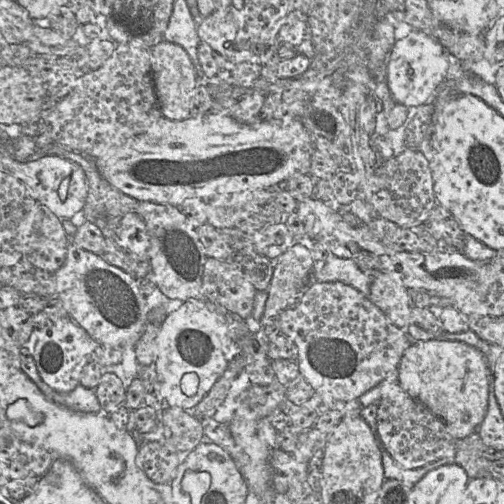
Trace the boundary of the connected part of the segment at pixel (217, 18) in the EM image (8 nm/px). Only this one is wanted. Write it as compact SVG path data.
M232 6L219 8L197 25L199 43L207 43L221 56L230 56L234 50L239 28L233 17Z

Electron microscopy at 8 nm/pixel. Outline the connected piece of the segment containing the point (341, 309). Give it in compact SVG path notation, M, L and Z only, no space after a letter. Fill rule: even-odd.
M311 280L301 297L278 316L278 321L281 332L297 346L296 363L300 374L326 408L357 400L390 372L397 371L403 353L411 345L403 330L392 324L368 296L342 282Z

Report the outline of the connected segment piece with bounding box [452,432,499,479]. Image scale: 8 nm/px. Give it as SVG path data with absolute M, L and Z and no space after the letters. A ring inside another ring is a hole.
M478 432L456 441L454 463L461 466L470 479L489 477L489 467L498 467L485 458L485 445Z

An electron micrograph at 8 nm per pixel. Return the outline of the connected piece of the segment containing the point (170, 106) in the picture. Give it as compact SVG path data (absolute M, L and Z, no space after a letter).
M166 40L155 45L151 51L151 75L162 115L170 120L191 117L193 94L197 86L197 72L185 49Z

